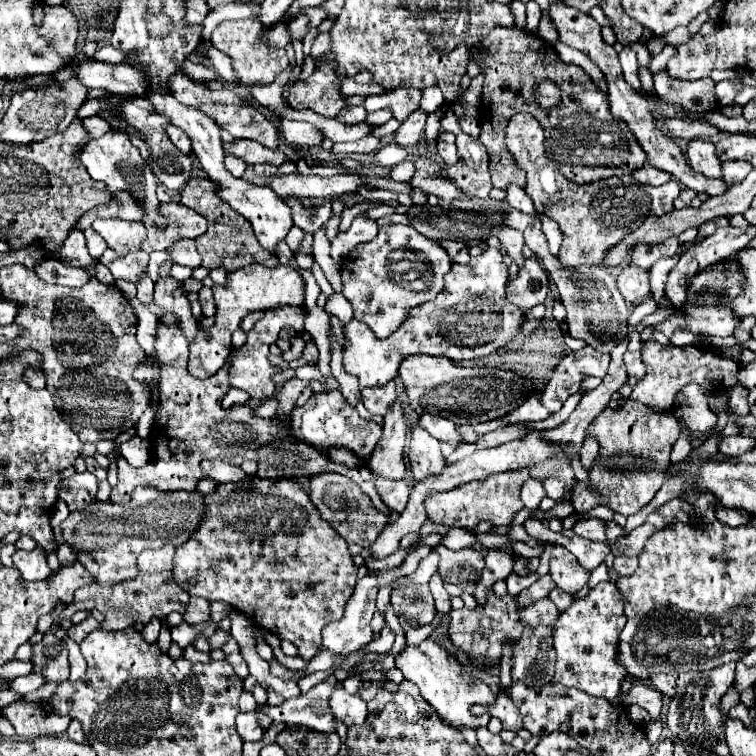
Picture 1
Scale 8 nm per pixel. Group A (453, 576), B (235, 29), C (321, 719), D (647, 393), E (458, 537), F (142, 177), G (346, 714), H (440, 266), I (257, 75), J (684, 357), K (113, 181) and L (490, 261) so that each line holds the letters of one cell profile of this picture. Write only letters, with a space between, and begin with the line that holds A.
A
B I
C
D J
E
F K
G
H
L

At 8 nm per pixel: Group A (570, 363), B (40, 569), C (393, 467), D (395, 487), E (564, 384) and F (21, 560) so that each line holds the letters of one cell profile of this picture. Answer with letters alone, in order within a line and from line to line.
A E
B F
C
D

